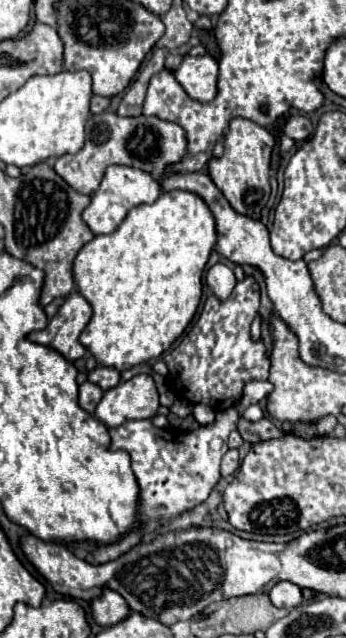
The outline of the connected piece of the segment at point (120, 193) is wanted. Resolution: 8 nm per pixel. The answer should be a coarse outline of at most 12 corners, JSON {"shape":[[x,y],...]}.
{"shape":[[110,166],[82,218],[110,234],[162,192],[150,174]]}

